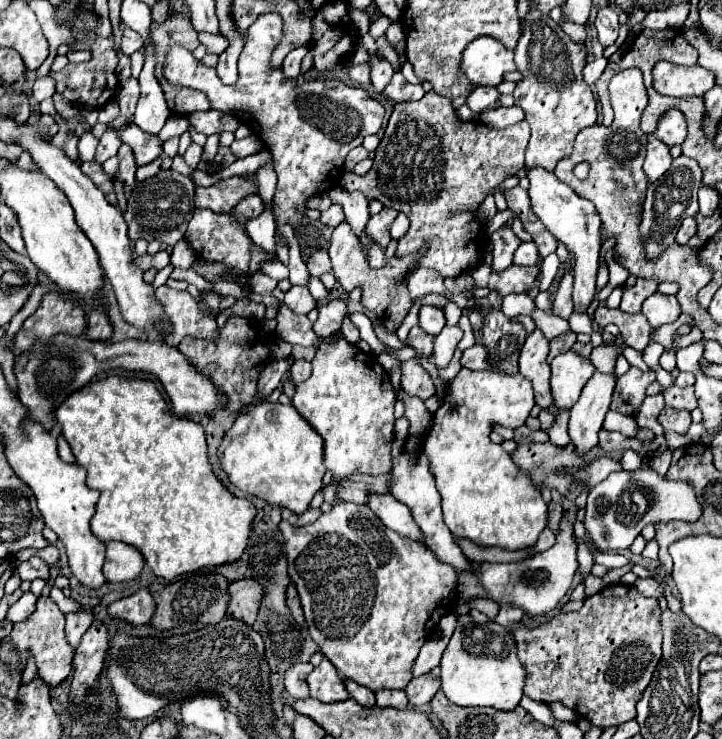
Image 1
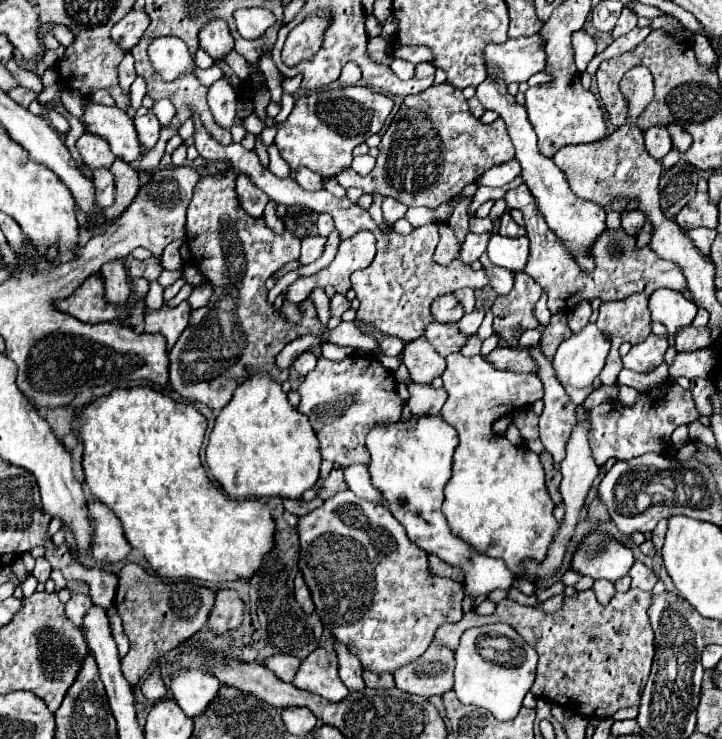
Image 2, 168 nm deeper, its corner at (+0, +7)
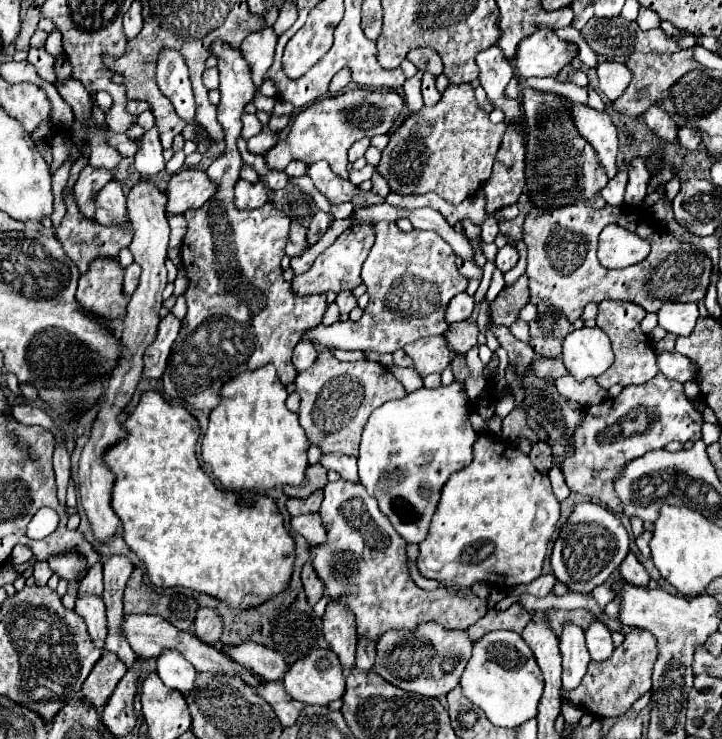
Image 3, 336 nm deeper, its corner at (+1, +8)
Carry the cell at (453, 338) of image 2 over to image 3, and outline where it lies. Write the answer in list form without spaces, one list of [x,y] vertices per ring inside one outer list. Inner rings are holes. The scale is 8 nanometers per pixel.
[[[460,321],[448,327],[444,339],[452,353],[466,353],[470,347],[476,345],[476,335],[478,335],[476,325],[472,325],[470,321]]]

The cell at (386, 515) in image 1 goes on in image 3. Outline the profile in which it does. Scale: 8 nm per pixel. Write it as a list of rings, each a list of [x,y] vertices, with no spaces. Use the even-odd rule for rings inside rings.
[[[330,453],[330,455],[322,455],[320,463],[322,463],[326,469],[334,469],[334,471],[338,471],[340,477],[342,477],[344,481],[360,483],[360,477],[358,477],[358,471],[356,471],[356,457]]]

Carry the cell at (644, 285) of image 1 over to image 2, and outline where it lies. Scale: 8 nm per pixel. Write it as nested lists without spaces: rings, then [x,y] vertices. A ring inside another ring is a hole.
[[[525,184],[509,190],[505,194],[505,200],[507,200],[509,208],[517,208],[523,212],[527,238],[531,242],[529,244],[529,260],[527,260],[527,266],[523,272],[529,274],[547,292],[547,308],[551,314],[567,312],[567,310],[575,308],[579,302],[593,300],[593,298],[599,298],[601,302],[605,302],[605,300],[621,300],[631,294],[637,294],[637,292],[645,292],[647,296],[651,296],[657,288],[671,288],[677,292],[687,290],[685,276],[677,264],[659,258],[657,254],[653,254],[653,250],[649,250],[649,246],[639,248],[637,238],[629,236],[623,228],[603,230],[603,234],[597,238],[597,242],[593,242],[593,246],[589,248],[589,254],[595,260],[595,268],[591,272],[581,270],[581,266],[577,266],[573,254],[569,254],[565,244],[549,230],[545,218],[541,218],[539,210],[535,206],[535,198]],[[611,242],[621,244],[619,252],[609,250]]]

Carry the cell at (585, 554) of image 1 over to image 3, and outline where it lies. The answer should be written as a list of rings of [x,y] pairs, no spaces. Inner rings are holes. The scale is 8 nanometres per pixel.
[[[660,373],[642,385],[624,387],[624,391],[616,399],[606,399],[606,403],[588,407],[582,423],[576,427],[574,435],[568,441],[572,447],[572,453],[566,455],[558,467],[562,469],[566,483],[574,493],[592,497],[592,499],[604,503],[610,511],[620,513],[622,507],[612,489],[612,479],[624,467],[624,463],[628,463],[630,459],[642,457],[644,453],[648,453],[652,449],[664,449],[666,443],[670,443],[670,441],[680,441],[680,443],[684,443],[688,439],[698,441],[702,437],[700,427],[702,427],[702,415],[696,411],[692,401],[684,395],[684,385],[678,381],[670,381]]]

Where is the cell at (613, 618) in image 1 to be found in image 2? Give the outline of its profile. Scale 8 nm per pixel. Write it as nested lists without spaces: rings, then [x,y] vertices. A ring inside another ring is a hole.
[[[589,588],[575,596],[565,596],[563,606],[553,614],[533,606],[521,606],[513,600],[503,600],[491,616],[469,612],[461,622],[441,626],[435,640],[445,642],[445,646],[455,650],[467,628],[493,622],[509,624],[539,654],[537,680],[531,688],[537,698],[555,702],[585,718],[609,718],[601,714],[615,714],[619,708],[639,706],[655,654],[653,628],[647,618],[649,604],[651,592],[633,588],[623,594],[617,592],[607,606],[601,606]]]

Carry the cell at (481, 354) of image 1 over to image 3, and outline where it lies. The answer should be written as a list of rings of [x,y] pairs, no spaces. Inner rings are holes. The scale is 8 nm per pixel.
[[[536,357],[536,359],[532,361],[532,365],[530,365],[530,371],[532,371],[532,375],[536,375],[536,377],[554,377],[554,379],[558,379],[558,377],[562,377],[562,375],[568,373],[566,367],[562,365],[562,359],[560,359],[560,357],[556,357],[556,359]]]

